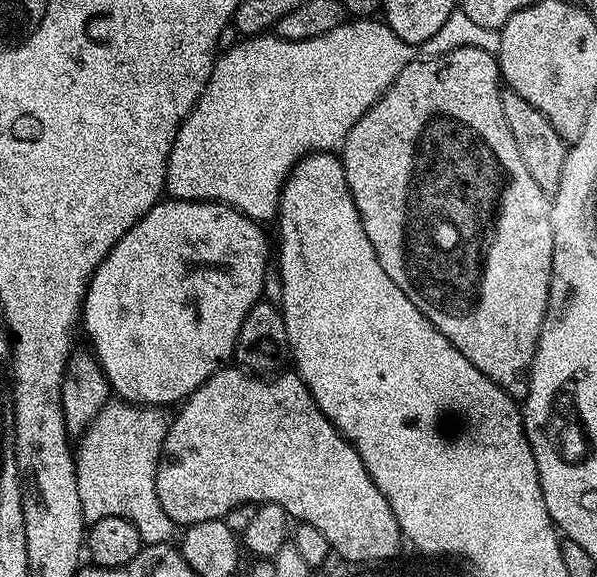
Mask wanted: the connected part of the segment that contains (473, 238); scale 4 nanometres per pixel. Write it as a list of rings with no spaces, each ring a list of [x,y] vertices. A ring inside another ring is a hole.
[[[460,46],[441,58],[428,58],[406,64],[398,72],[394,84],[390,84],[387,92],[372,105],[350,128],[344,141],[342,161],[346,172],[346,184],[352,193],[354,204],[360,213],[362,228],[366,228],[366,236],[370,236],[370,244],[374,244],[374,252],[378,252],[378,260],[382,260],[382,268],[386,268],[386,276],[410,296],[410,301],[498,388],[502,388],[512,398],[523,400],[528,394],[528,381],[532,371],[532,361],[536,358],[538,340],[542,332],[542,324],[548,307],[548,285],[552,275],[552,229],[550,228],[550,212],[552,203],[549,195],[538,188],[538,184],[530,177],[530,171],[522,161],[518,152],[518,144],[514,144],[514,136],[506,124],[506,116],[502,116],[502,79],[500,64],[495,53],[483,50],[480,46]]]

